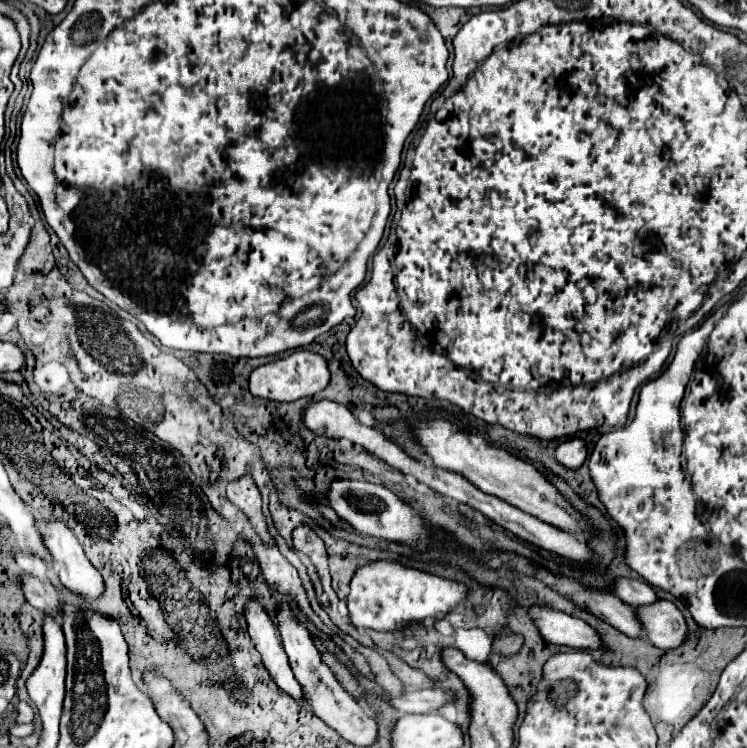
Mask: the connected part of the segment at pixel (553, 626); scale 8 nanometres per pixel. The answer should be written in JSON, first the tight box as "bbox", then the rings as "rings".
{"bbox":[528,606,600,648],"rings":[[[530,606],[528,614],[540,636],[552,644],[564,644],[572,648],[600,648],[600,636],[584,620],[570,614],[552,610],[548,606]]]}

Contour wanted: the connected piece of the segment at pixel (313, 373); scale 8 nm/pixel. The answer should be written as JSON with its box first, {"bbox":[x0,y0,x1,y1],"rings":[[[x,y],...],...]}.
{"bbox":[250,350,330,402],"rings":[[[298,350],[288,354],[282,360],[264,364],[260,368],[256,368],[250,374],[250,392],[258,398],[266,398],[266,400],[280,400],[280,402],[292,402],[298,398],[306,398],[312,396],[320,390],[324,390],[330,382],[330,370],[328,370],[328,362],[314,352],[306,352],[306,350]]]}

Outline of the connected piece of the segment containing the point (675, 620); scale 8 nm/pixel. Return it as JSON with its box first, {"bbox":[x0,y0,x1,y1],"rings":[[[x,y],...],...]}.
{"bbox":[634,600,686,648],"rings":[[[656,600],[652,604],[636,606],[634,610],[652,644],[656,644],[658,648],[680,646],[680,640],[684,640],[686,622],[672,602]]]}

